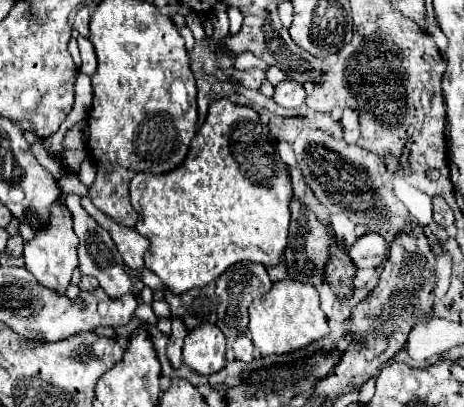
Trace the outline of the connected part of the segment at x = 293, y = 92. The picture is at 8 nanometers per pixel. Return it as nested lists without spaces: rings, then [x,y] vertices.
[[[283,80],[281,84],[275,86],[273,100],[285,108],[297,108],[305,102],[305,90],[295,80]]]

